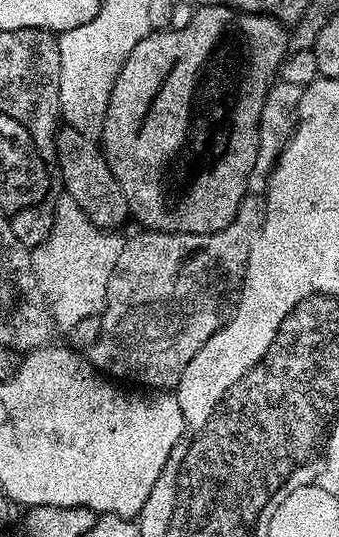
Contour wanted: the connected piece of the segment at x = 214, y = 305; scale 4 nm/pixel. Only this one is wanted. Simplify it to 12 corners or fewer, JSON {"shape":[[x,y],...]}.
{"shape":[[265,197],[127,237],[88,351],[173,391],[234,317]]}

